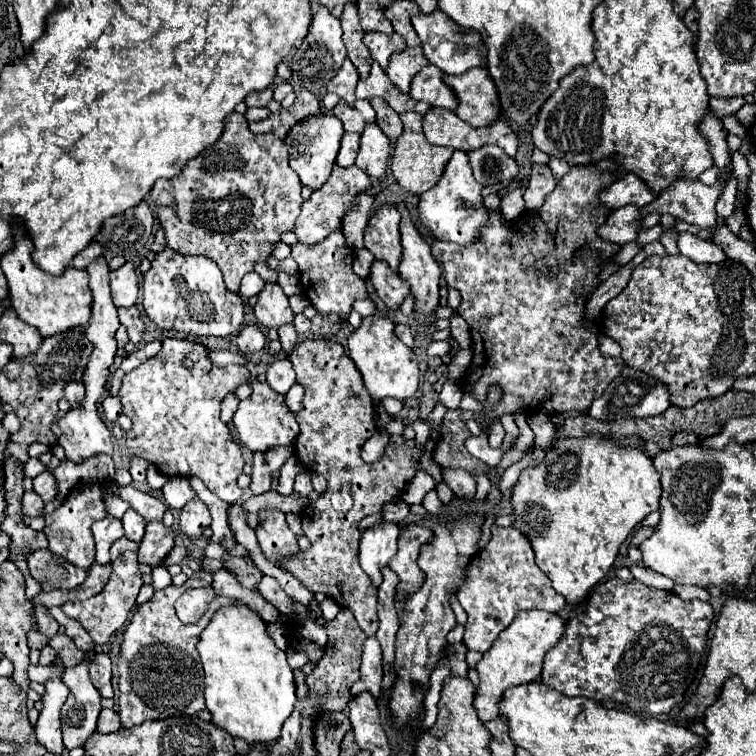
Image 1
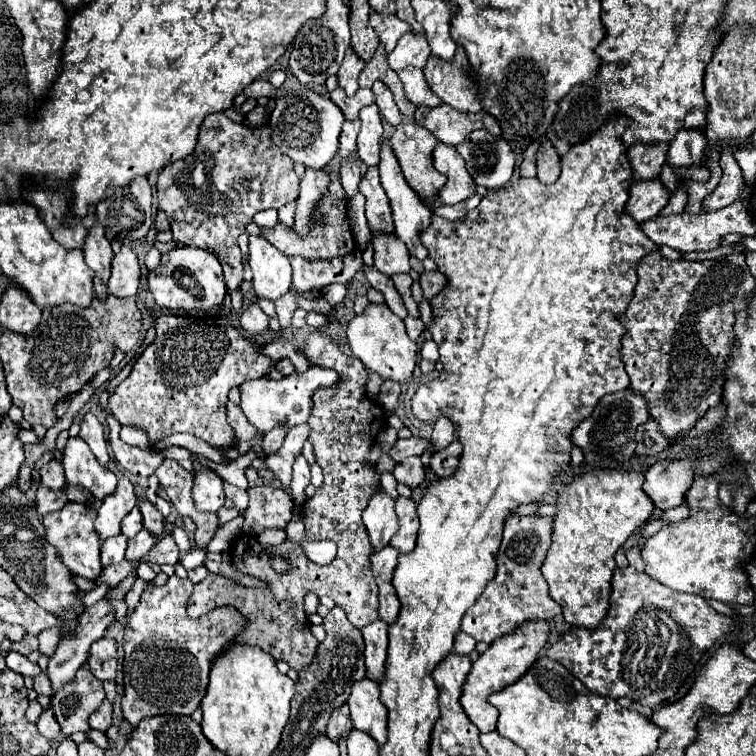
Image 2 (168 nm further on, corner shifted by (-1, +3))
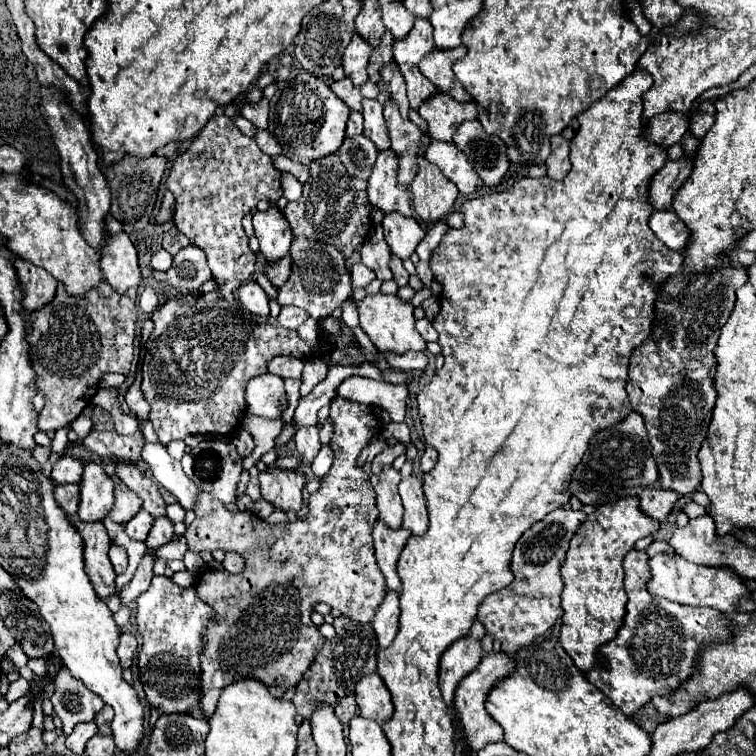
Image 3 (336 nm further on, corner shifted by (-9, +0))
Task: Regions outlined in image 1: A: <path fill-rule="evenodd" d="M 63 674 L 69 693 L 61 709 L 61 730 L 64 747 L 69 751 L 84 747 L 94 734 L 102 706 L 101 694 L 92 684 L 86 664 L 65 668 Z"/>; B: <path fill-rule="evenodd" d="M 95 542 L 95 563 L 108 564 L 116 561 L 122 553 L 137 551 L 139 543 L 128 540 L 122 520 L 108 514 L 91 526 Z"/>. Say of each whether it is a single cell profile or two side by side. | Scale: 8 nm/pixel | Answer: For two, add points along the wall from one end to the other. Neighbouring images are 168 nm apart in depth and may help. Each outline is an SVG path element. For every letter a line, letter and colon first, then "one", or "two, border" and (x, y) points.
A: one
B: two, border (124, 537), (119, 537), (110, 546), (108, 550), (111, 560)

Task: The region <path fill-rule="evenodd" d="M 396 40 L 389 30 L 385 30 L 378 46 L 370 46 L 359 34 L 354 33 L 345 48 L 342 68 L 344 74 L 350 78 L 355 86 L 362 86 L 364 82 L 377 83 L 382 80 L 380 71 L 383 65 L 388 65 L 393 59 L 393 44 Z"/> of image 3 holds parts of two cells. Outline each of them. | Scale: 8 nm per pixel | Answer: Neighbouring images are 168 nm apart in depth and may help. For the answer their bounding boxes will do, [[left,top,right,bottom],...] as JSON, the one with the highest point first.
[[368,30,396,83],[342,33,372,86]]

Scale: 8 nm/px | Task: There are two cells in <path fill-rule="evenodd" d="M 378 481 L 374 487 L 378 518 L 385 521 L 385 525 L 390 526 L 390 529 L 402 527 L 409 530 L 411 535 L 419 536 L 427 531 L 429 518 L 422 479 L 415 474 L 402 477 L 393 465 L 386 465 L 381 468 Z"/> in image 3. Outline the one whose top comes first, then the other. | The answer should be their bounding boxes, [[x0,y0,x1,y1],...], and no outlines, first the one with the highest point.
[[374,465,404,529],[398,474,429,536]]

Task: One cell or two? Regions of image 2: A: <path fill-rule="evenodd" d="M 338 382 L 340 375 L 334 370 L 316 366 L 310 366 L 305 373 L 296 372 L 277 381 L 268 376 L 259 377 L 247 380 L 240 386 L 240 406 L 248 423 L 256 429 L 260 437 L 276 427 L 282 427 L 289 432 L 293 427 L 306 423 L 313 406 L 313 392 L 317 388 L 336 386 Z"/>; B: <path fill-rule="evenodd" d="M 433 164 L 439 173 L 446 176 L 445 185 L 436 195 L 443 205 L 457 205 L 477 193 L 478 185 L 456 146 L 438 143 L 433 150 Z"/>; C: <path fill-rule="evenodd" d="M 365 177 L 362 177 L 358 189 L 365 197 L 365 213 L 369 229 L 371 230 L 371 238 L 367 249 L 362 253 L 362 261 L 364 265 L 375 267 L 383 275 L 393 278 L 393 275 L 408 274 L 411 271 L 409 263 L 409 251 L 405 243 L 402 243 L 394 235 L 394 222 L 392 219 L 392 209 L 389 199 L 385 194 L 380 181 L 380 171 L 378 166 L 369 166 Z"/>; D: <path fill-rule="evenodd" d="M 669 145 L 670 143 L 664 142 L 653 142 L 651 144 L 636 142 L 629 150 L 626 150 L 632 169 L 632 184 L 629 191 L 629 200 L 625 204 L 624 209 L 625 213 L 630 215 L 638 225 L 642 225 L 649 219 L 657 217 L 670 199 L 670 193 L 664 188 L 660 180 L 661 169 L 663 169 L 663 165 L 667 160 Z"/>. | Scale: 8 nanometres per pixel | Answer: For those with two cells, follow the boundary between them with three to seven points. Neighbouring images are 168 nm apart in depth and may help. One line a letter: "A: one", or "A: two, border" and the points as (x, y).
A: one
B: one
C: two, border (393, 234), (380, 234), (372, 242), (372, 265)
D: two, border (659, 180), (654, 178), (632, 183)

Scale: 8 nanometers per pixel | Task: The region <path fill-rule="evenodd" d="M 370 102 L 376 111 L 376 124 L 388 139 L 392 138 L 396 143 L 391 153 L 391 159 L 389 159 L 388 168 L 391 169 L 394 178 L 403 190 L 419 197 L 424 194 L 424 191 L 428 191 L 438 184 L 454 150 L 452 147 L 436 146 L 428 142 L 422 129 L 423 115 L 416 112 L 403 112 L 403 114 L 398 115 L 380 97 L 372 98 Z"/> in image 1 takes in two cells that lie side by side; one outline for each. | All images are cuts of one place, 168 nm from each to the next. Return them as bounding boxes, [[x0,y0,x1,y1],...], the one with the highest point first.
[[370,97,403,139],[388,112,454,197]]

